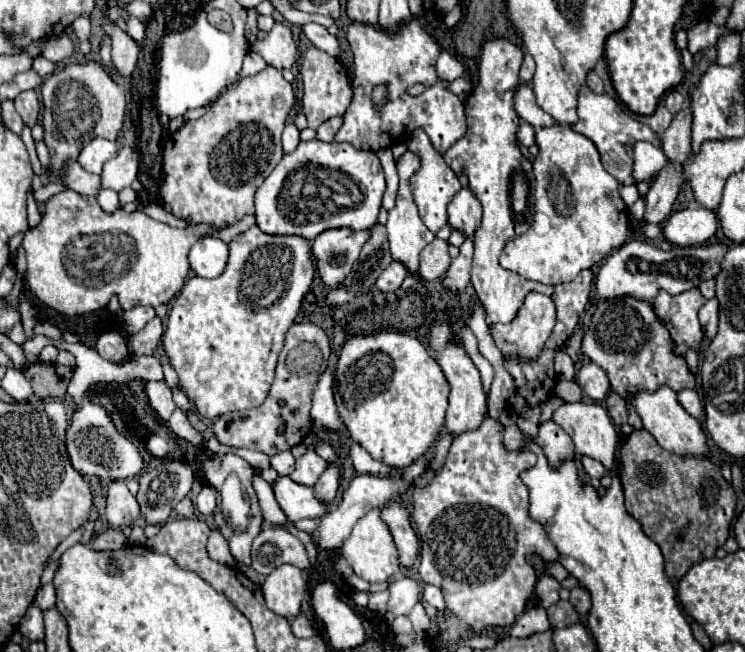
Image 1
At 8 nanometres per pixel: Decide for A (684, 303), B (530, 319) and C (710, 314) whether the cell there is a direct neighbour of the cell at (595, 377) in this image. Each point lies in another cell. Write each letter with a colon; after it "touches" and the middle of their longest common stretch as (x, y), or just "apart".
A: apart
B: apart
C: apart

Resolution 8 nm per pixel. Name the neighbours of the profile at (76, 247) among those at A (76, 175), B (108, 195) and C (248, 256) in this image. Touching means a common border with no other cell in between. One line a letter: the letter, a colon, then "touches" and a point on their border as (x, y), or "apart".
A: touches (79, 193)
B: touches (102, 208)
C: touches (180, 290)

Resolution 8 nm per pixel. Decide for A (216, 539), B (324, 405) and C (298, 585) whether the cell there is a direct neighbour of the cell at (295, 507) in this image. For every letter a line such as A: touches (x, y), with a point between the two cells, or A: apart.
A: apart
B: apart
C: apart

